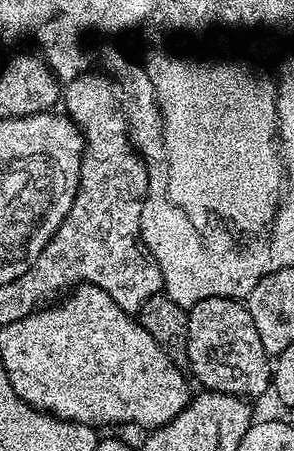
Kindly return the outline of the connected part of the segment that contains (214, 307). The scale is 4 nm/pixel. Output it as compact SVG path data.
M207 297L192 304L189 313L189 340L187 341L187 367L211 391L250 397L268 392L271 387L271 356L259 341L259 329L251 321L248 306L240 299Z

